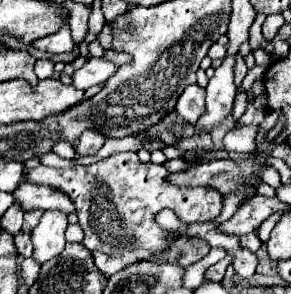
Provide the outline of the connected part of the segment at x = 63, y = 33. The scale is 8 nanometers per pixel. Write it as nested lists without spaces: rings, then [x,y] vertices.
[[[63,22],[63,30],[57,30],[55,34],[49,34],[47,38],[41,38],[41,40],[35,40],[33,46],[39,48],[39,50],[45,50],[45,52],[51,52],[51,54],[63,54],[63,52],[71,52],[73,48],[73,36],[71,36],[71,30],[69,30],[69,24]]]

